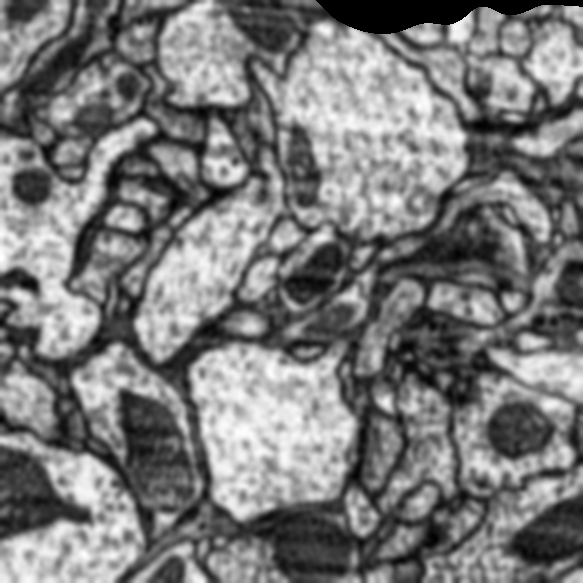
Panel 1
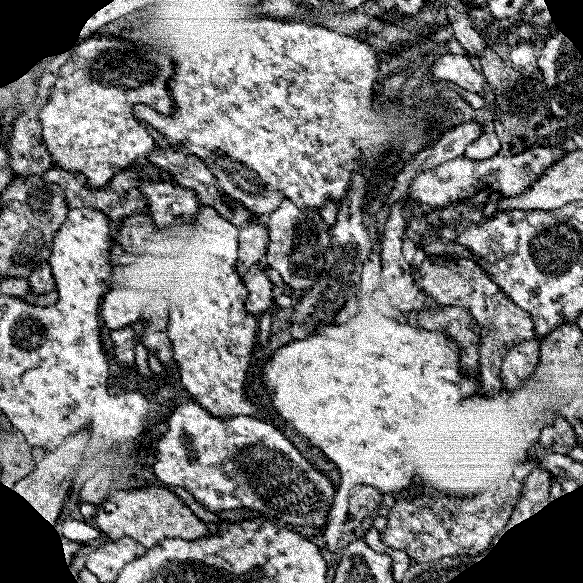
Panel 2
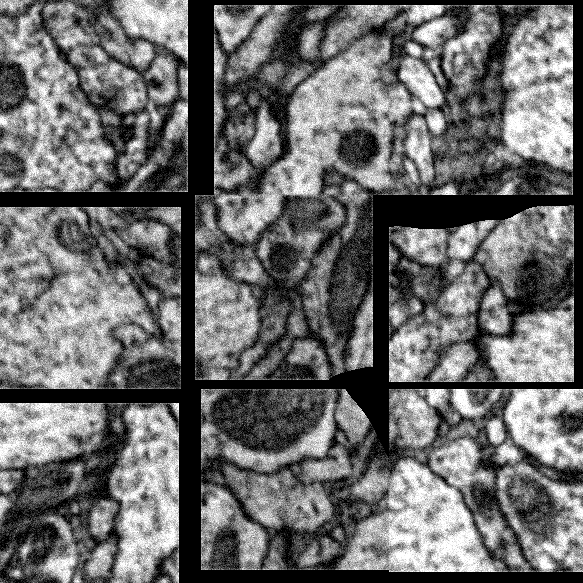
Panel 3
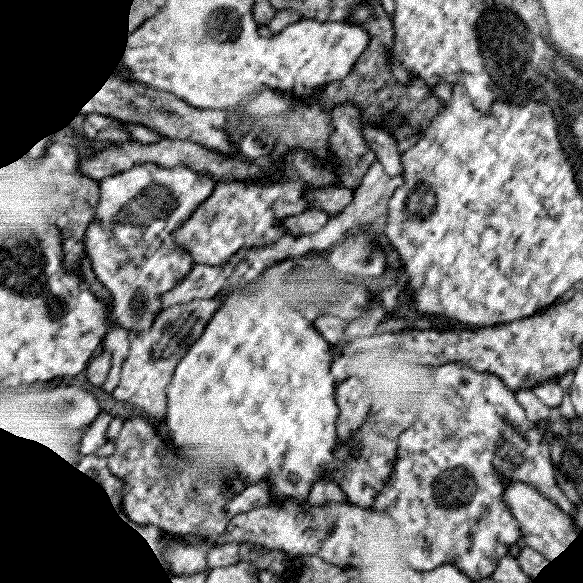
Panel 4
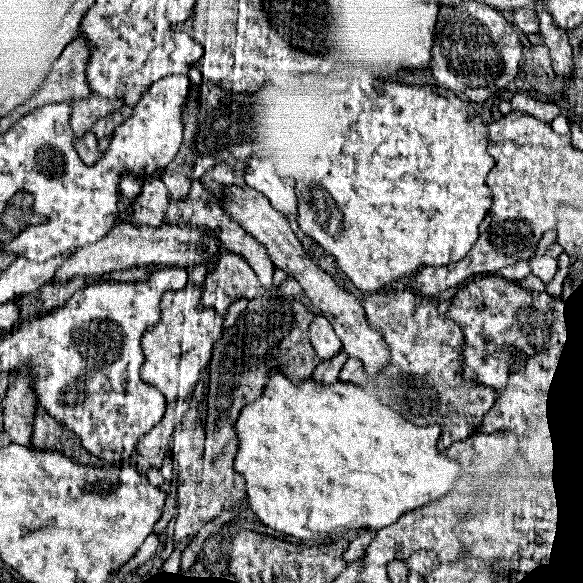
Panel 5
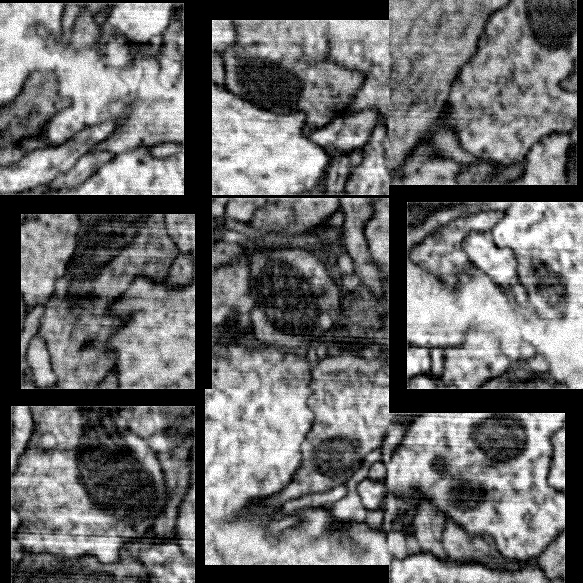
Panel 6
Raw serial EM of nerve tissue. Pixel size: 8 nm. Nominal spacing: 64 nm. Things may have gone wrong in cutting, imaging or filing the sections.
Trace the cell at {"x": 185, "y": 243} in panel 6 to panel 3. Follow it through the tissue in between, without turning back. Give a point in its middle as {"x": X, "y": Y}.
{"x": 5, "y": 480}

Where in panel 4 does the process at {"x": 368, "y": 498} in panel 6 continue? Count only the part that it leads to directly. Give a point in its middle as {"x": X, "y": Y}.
{"x": 536, "y": 412}

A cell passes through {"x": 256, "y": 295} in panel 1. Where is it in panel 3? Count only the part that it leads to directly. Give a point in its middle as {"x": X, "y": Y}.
{"x": 101, "y": 511}

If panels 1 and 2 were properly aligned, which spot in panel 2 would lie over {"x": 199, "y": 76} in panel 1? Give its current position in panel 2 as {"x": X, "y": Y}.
{"x": 93, "y": 150}

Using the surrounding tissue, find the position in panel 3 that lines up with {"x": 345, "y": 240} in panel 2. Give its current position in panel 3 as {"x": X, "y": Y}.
{"x": 0, "y": 551}

